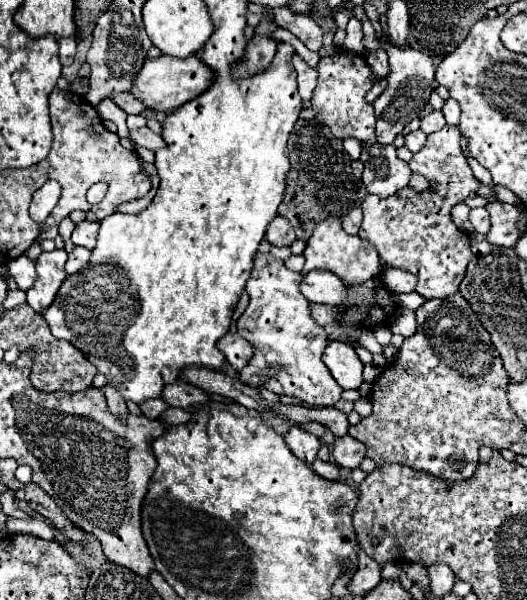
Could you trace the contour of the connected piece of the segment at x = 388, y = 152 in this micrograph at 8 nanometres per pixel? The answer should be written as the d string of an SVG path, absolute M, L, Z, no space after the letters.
M376 144L370 148L370 158L362 176L370 194L390 196L400 188L406 188L410 176L412 172L408 164L398 158L394 144Z

